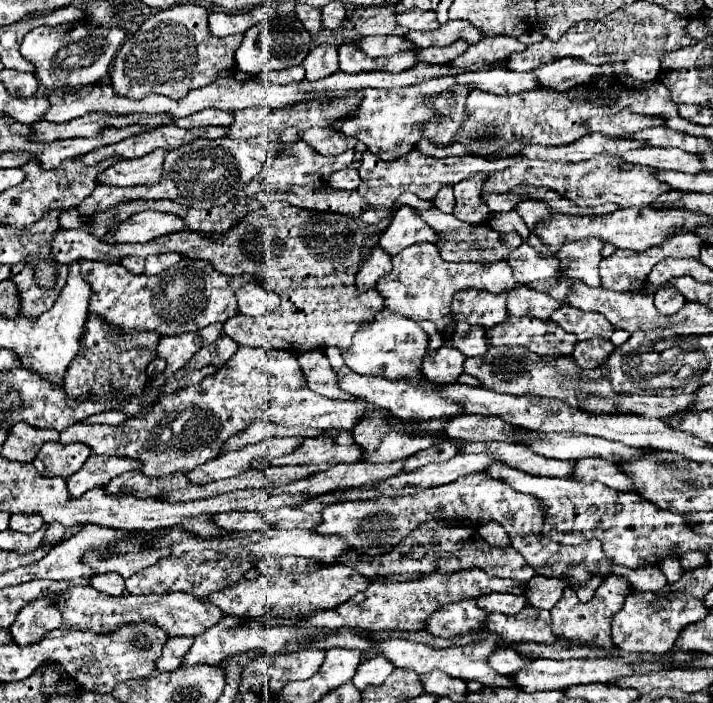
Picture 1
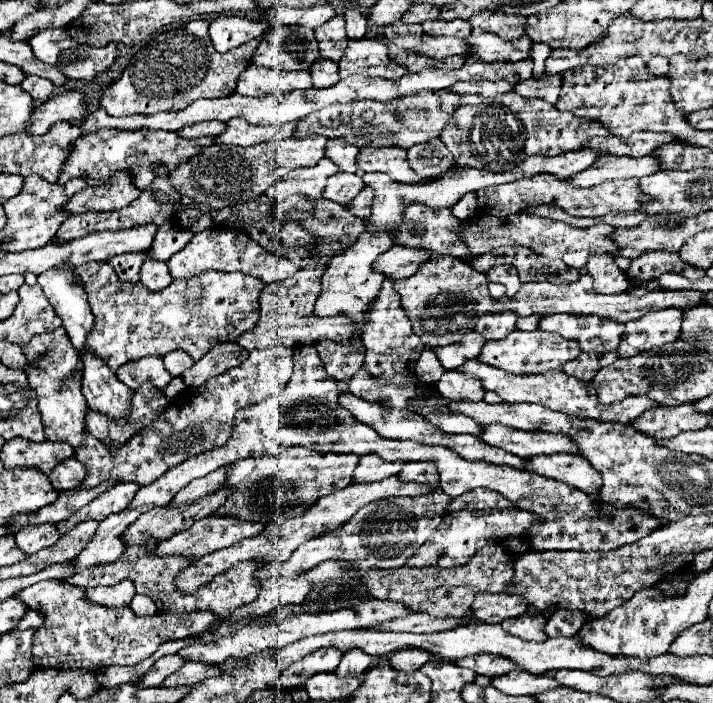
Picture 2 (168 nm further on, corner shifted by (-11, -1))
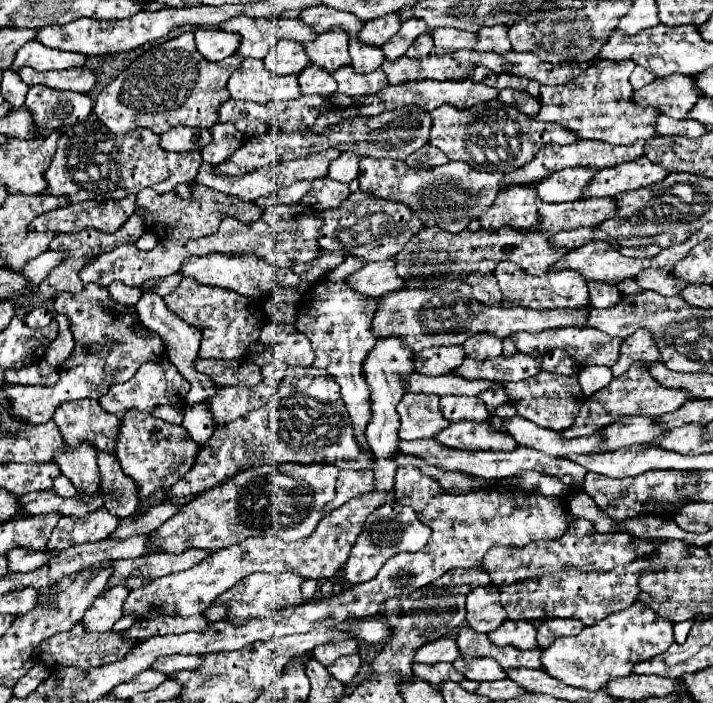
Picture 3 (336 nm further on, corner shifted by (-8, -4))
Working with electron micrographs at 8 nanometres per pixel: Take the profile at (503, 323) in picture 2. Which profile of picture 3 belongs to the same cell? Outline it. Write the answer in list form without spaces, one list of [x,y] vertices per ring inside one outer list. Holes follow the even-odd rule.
[[[472,335],[472,339],[468,339],[462,347],[466,357],[484,361],[484,359],[498,357],[502,353],[502,339],[496,339],[490,335]]]

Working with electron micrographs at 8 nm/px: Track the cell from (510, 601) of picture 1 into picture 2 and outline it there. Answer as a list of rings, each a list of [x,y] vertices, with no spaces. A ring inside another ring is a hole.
[[[479,594],[475,596],[471,612],[479,622],[497,624],[505,618],[521,616],[523,612],[527,612],[527,608],[527,598],[519,594]]]

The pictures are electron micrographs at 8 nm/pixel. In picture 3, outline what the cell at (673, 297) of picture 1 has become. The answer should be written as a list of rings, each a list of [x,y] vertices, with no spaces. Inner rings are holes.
[[[640,329],[634,335],[630,335],[628,339],[624,339],[622,349],[620,349],[620,359],[618,359],[616,367],[612,367],[612,375],[614,377],[624,375],[632,363],[650,365],[654,361],[660,361],[660,351],[658,351],[656,343],[652,341],[652,335],[644,329]]]

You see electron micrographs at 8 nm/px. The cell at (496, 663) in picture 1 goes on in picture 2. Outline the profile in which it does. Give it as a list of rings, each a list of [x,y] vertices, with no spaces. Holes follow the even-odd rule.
[[[475,654],[475,656],[465,656],[463,660],[457,660],[455,664],[463,666],[463,668],[471,668],[477,674],[485,674],[485,676],[501,676],[511,672],[513,668],[517,668],[517,664],[513,660],[505,660],[503,656],[495,656],[495,654]]]

